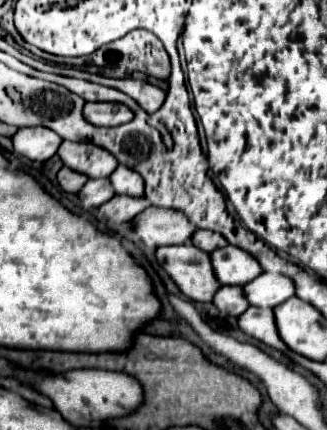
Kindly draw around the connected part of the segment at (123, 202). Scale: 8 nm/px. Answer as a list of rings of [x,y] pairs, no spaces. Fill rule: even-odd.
[[[115,195],[111,201],[103,203],[99,211],[115,223],[131,221],[135,215],[139,215],[143,209],[149,207],[149,199],[145,197],[129,197],[129,195]]]

